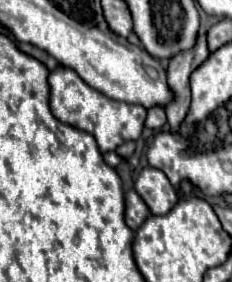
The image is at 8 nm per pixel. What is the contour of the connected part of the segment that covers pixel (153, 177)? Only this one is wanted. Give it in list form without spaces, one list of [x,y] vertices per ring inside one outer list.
[[[146,167],[138,175],[134,189],[154,215],[164,215],[178,203],[178,191],[170,185],[168,177],[154,167]]]

